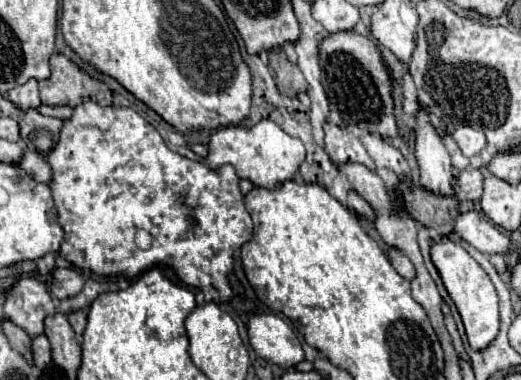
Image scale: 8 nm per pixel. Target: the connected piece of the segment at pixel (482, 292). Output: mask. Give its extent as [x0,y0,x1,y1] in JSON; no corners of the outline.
[431,238,499,350]

